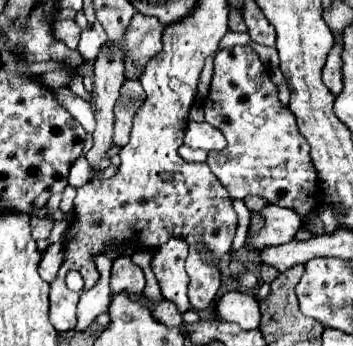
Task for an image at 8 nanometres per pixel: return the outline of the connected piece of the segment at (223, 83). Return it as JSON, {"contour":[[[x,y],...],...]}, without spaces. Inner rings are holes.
{"contour":[[[251,46],[223,48],[215,54],[215,74],[203,108],[205,120],[219,128],[227,138],[225,150],[209,154],[207,164],[221,180],[221,184],[229,190],[231,198],[245,198],[247,194],[261,196],[269,204],[297,210],[303,218],[309,208],[315,206],[315,202],[317,206],[321,206],[321,196],[317,196],[317,170],[309,160],[309,144],[301,136],[293,112],[279,102],[279,92],[269,78],[267,66],[261,62],[259,54]]]}

